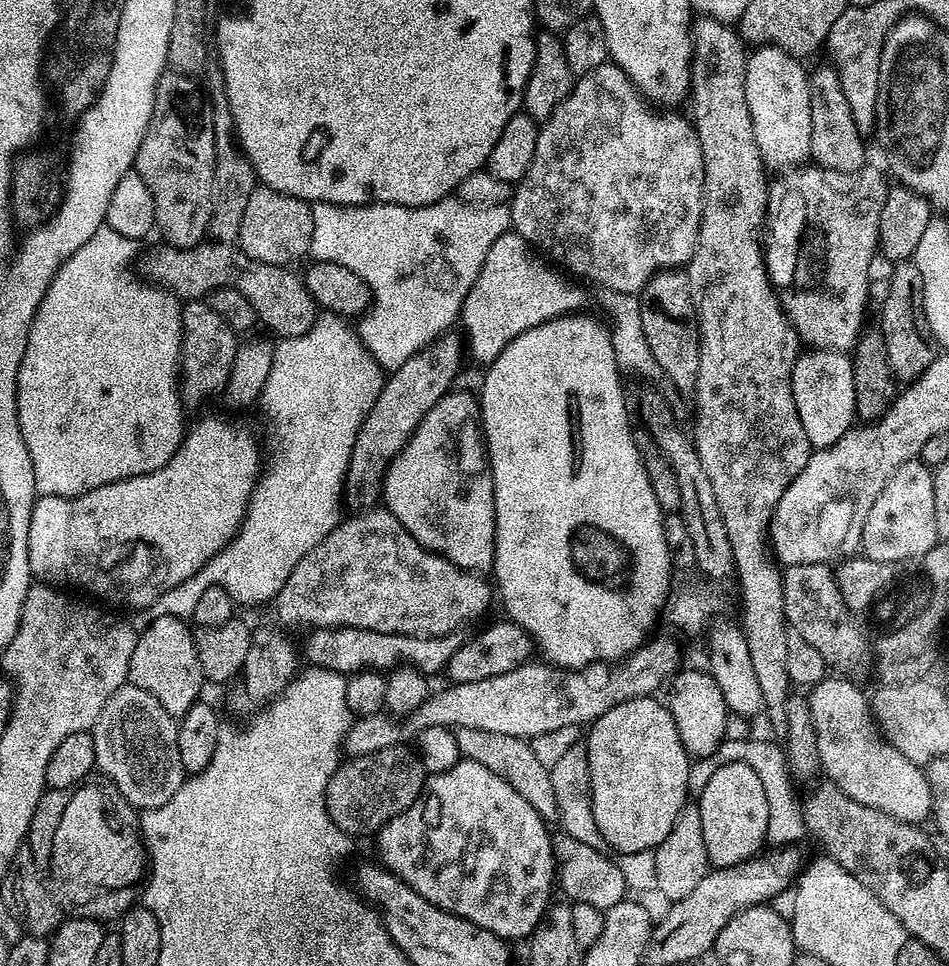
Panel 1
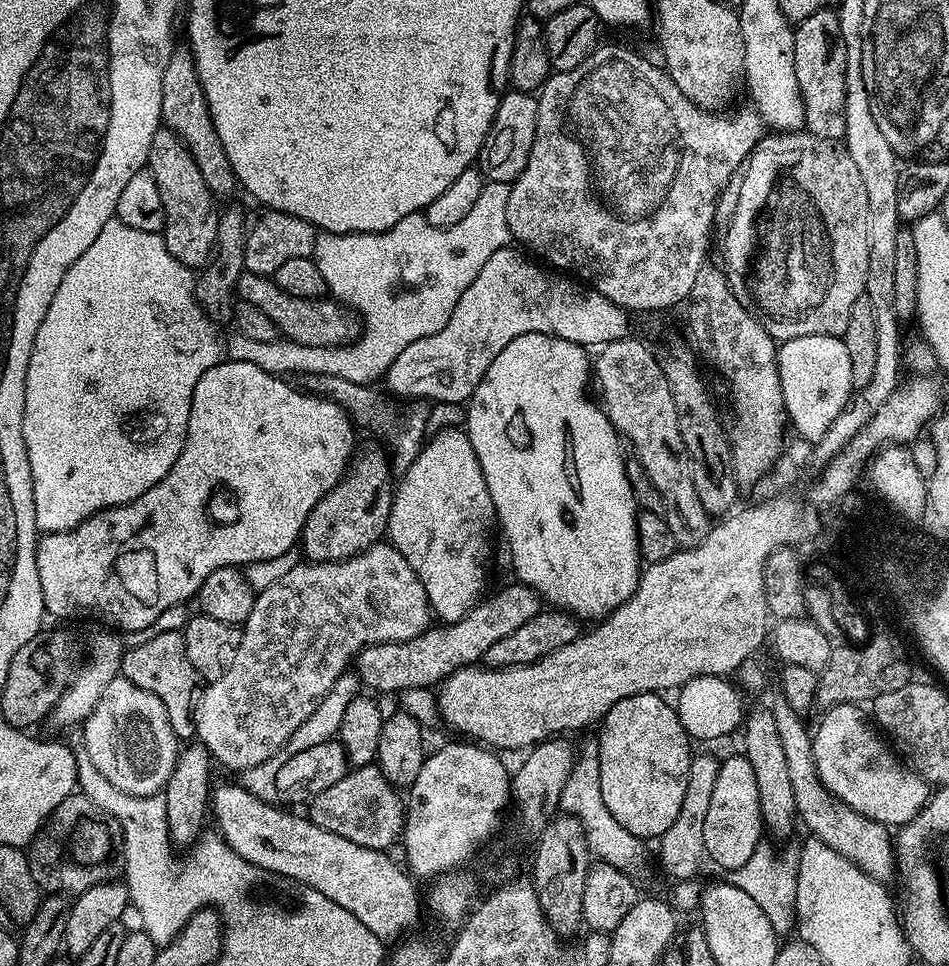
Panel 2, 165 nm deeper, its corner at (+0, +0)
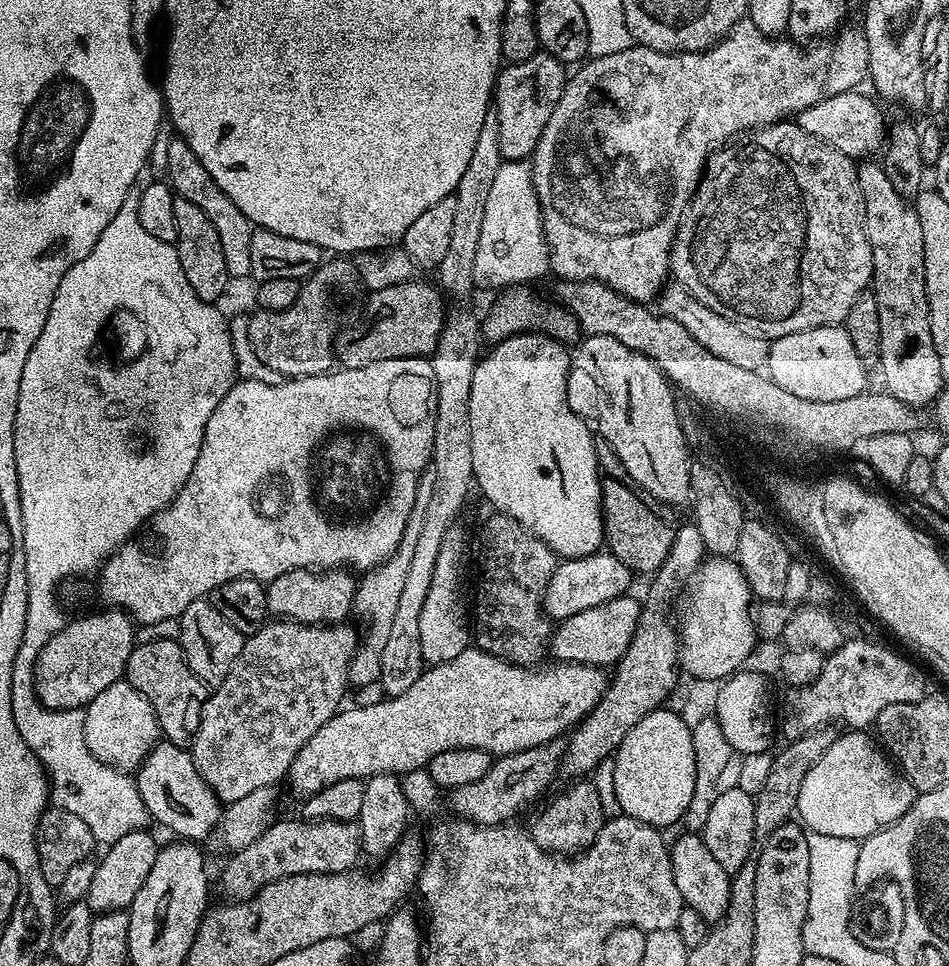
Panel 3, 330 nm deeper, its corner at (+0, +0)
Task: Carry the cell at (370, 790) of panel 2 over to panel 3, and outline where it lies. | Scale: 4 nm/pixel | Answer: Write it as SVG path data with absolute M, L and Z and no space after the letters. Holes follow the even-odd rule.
M299 818L300 820L277 819L250 846L231 853L228 865L220 876L220 888L229 901L248 900L270 882L284 876L301 876L311 872L346 872L357 867L356 859L361 859L359 823L351 820L329 820L327 818Z

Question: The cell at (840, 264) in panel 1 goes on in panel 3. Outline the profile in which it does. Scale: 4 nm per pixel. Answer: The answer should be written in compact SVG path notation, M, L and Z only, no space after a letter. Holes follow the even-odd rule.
M795 122L766 124L762 128L753 128L751 132L741 135L735 142L713 151L709 155L699 192L690 212L692 220L685 219L678 226L672 243L670 272L675 283L690 290L690 294L694 294L698 302L710 306L714 314L722 314L722 318L730 318L734 322L754 326L770 338L794 334L798 330L821 328L827 324L843 325L846 314L850 314L850 306L854 306L854 298L858 298L858 294L865 292L872 282L872 255L864 225L864 199L862 186L858 186L857 167L857 161L853 157L842 154L842 150L834 150L834 146L819 140L817 136L806 134L806 130L802 130Z

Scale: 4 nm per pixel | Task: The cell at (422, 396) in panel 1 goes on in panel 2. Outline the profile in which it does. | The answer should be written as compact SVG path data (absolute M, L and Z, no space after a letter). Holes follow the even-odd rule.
M383 447L363 448L353 455L343 478L322 497L306 518L299 543L302 548L304 544L304 552L308 555L305 557L309 561L345 560L385 539L394 495L394 471L389 453Z

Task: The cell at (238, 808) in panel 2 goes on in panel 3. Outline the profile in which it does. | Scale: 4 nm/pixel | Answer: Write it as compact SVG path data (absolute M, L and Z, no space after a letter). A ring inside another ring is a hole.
M158 742L150 750L148 757L135 769L134 779L138 786L138 794L142 794L142 802L146 806L149 817L153 821L157 820L164 828L176 832L177 837L189 842L201 842L208 835L217 831L222 819L222 802L216 796L209 784L200 776L200 771L196 768L196 761L192 758L192 753L187 747L173 744L171 742Z

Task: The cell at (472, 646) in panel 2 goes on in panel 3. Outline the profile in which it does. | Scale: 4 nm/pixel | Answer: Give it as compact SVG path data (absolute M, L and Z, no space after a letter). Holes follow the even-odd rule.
M607 550L596 552L593 556L568 558L553 570L547 586L544 587L542 603L544 614L549 620L559 622L590 606L600 606L614 598L625 595L632 584L634 573L621 560Z

